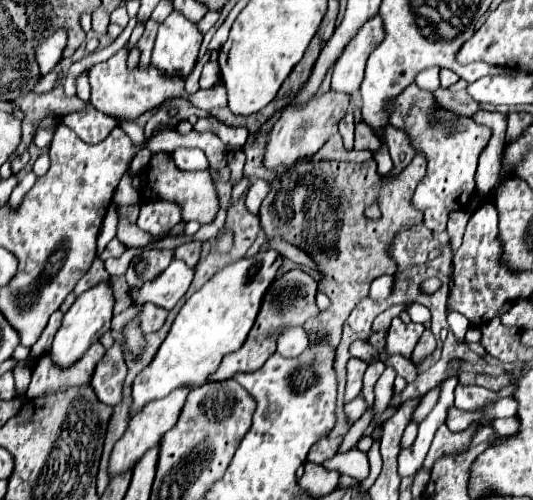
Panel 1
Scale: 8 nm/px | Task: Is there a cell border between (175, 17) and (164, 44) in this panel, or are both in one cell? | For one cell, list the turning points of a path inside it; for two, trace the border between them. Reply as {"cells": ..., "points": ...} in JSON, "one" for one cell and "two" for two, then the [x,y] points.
{"cells":"one","points":[[169,34]]}

